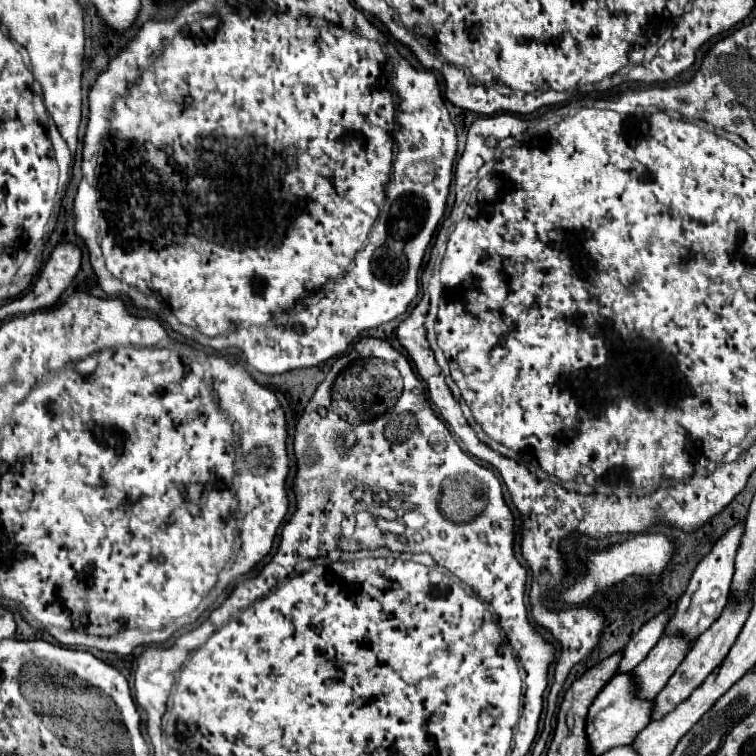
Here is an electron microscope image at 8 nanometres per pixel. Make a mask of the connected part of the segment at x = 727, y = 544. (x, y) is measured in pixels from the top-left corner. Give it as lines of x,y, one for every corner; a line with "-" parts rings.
738,521
734,527
730,527
712,547
712,551
698,563
688,589
684,595
678,599
678,611
670,619
666,627
666,635
686,635
690,639
696,639
700,633
704,633
722,613
724,605
728,603
730,595
730,583
732,583
732,573
734,573
734,559
736,559
736,549
740,547
740,535
744,535
744,521

